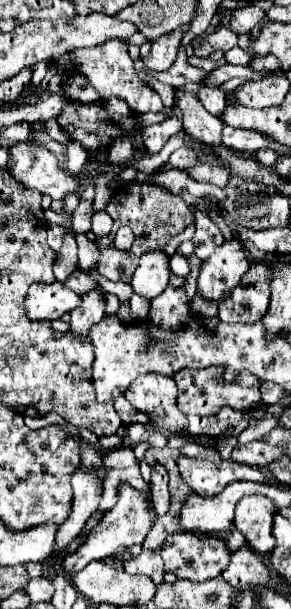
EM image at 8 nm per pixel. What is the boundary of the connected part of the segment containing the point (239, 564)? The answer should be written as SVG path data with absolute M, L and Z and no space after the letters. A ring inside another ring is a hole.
M242 546L238 552L232 554L232 562L222 572L222 578L240 590L248 590L256 584L268 584L272 574L266 560L250 550L250 546Z

